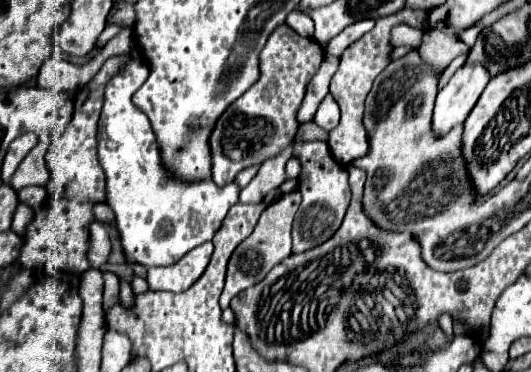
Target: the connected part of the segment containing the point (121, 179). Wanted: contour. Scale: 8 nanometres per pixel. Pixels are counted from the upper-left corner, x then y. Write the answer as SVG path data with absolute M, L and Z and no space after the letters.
M129 56L129 63L123 67L123 71L115 75L105 87L105 103L99 119L99 163L107 175L107 205L113 209L117 219L125 261L139 263L143 267L165 267L177 263L193 247L213 239L227 211L239 201L241 189L235 181L225 187L217 187L211 179L183 181L163 167L161 151L151 123L145 113L131 103L133 93L145 83L145 77L149 77L147 65Z

